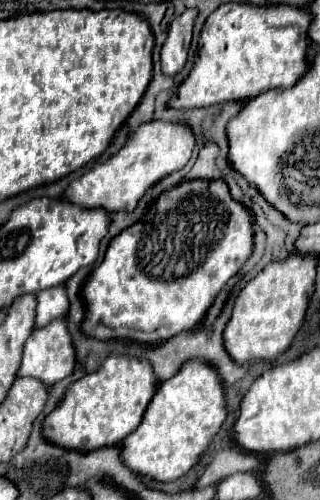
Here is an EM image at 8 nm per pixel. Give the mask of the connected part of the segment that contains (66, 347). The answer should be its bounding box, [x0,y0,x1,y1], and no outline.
[19,318,75,386]

